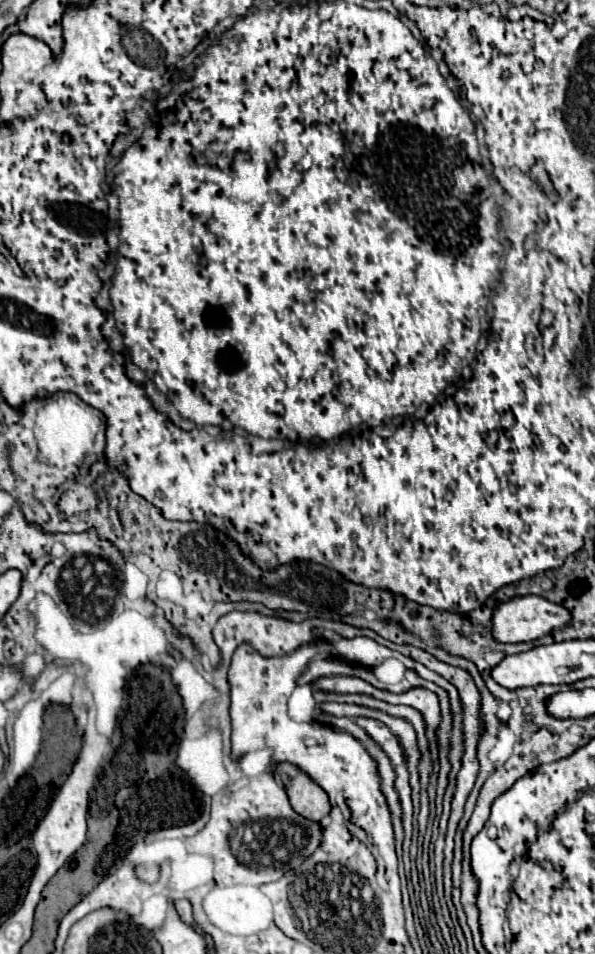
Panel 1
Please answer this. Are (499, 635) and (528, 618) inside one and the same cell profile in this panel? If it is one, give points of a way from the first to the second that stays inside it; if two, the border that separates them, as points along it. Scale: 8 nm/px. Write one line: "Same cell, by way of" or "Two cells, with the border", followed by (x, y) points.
Same cell, by way of (526, 610)

